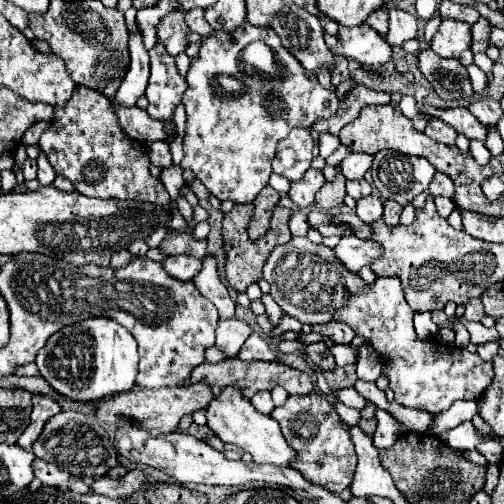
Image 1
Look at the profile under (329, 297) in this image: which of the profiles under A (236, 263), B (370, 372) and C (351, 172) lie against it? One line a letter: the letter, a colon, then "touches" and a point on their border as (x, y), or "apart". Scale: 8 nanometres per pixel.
A: touches (270, 253)
B: touches (376, 354)
C: apart

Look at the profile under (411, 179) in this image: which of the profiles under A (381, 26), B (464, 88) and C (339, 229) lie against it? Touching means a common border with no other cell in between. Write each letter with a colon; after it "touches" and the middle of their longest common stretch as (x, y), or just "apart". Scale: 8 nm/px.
A: apart
B: apart
C: apart

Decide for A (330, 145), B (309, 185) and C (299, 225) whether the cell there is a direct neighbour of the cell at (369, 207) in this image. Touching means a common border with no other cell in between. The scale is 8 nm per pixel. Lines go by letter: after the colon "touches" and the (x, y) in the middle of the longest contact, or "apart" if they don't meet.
A: apart
B: apart
C: apart

